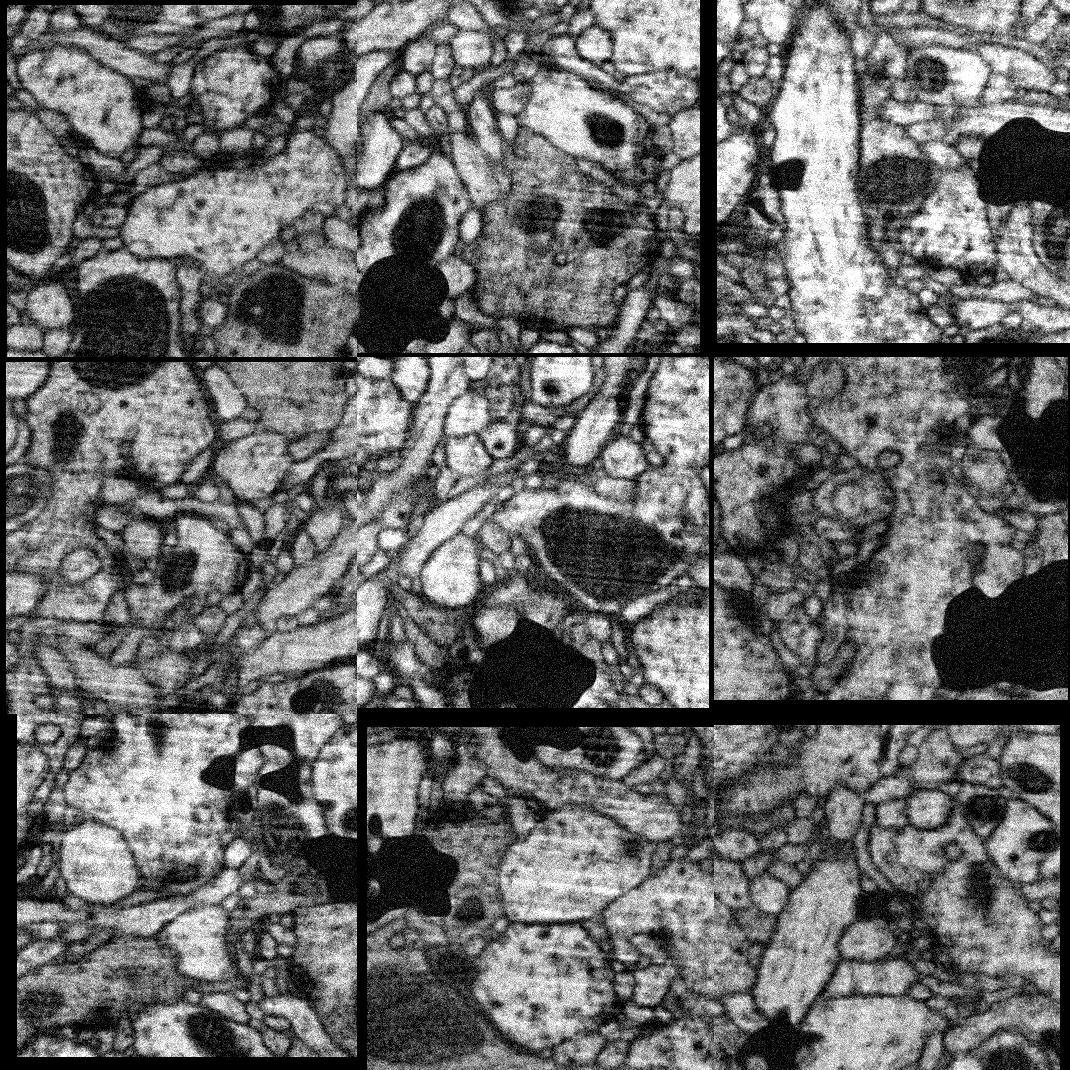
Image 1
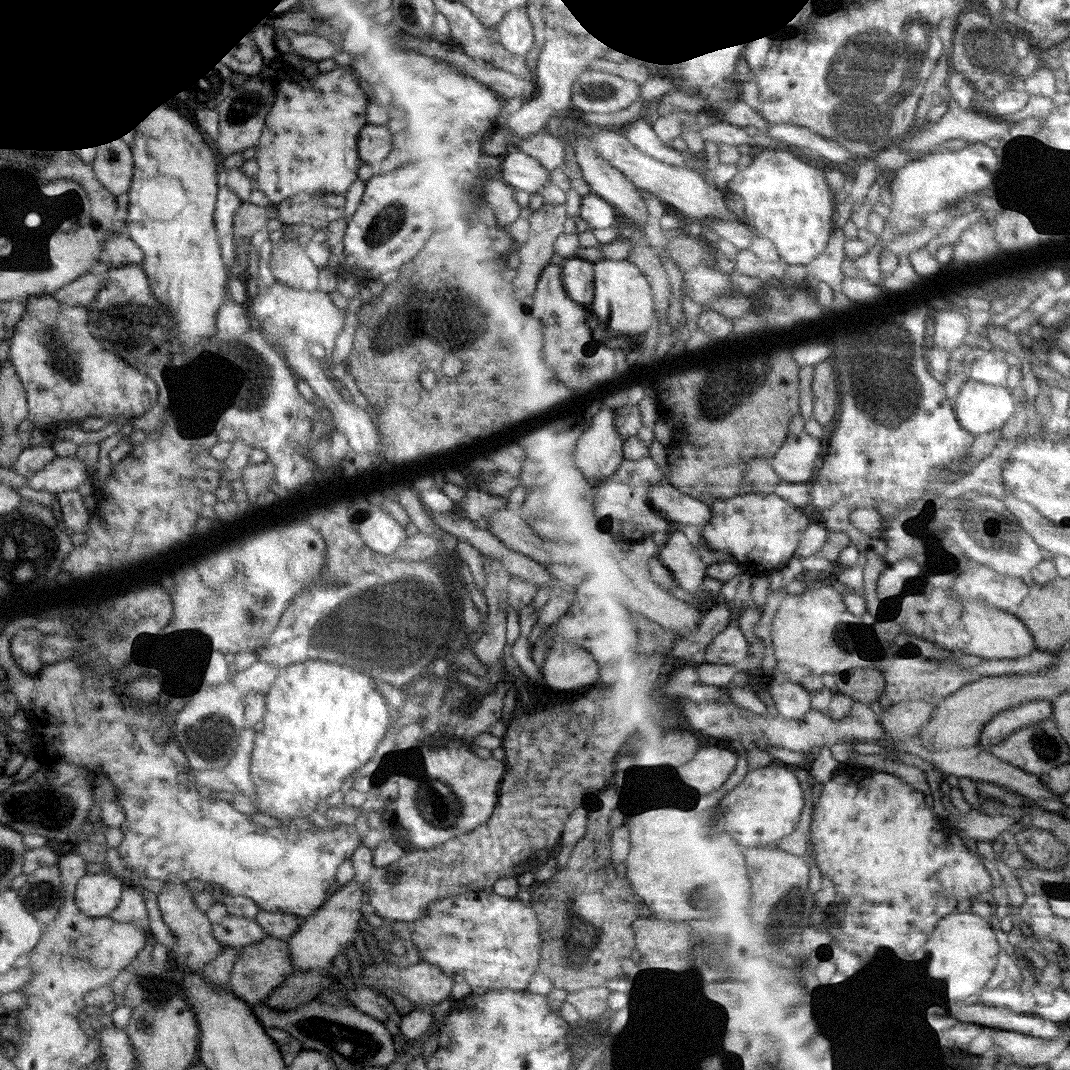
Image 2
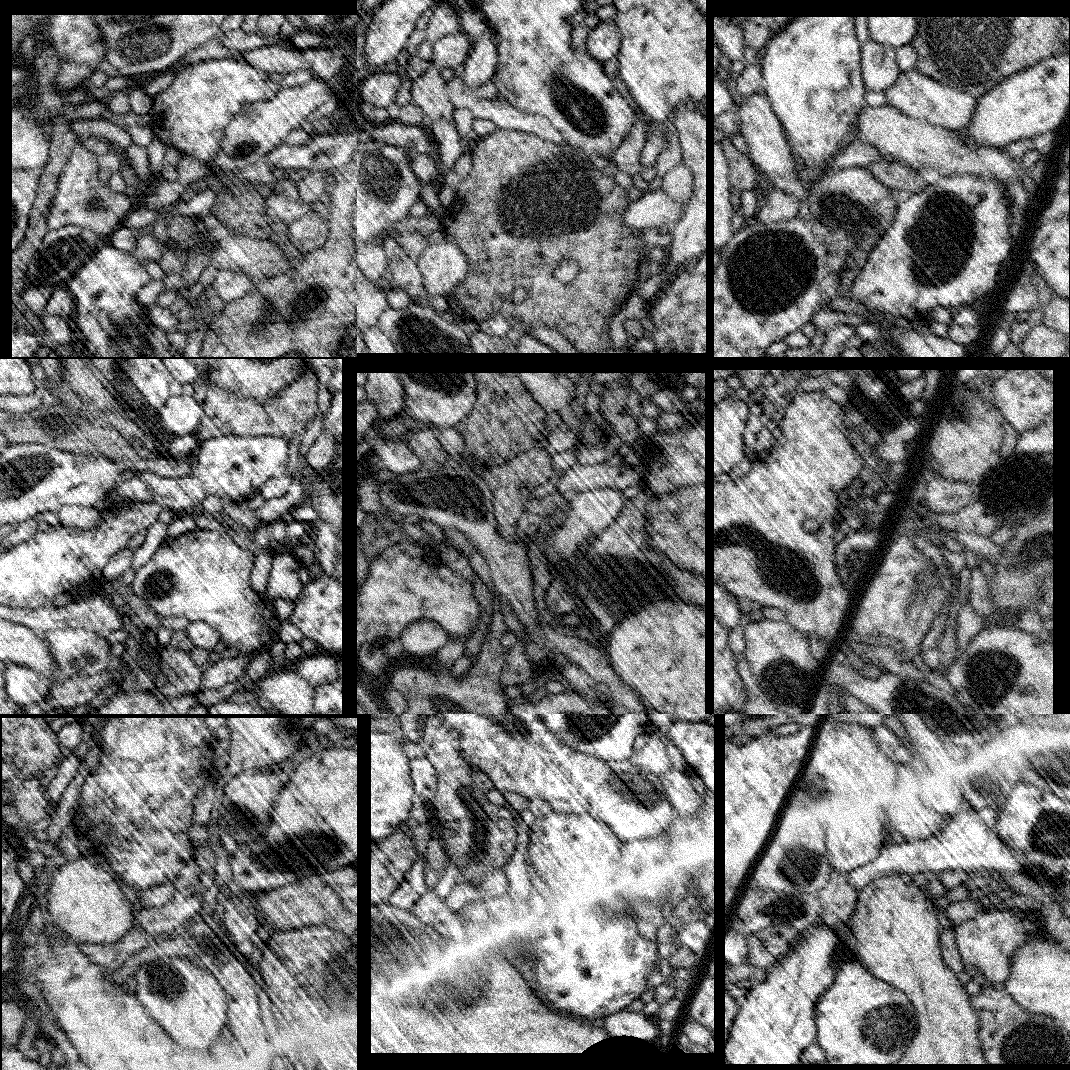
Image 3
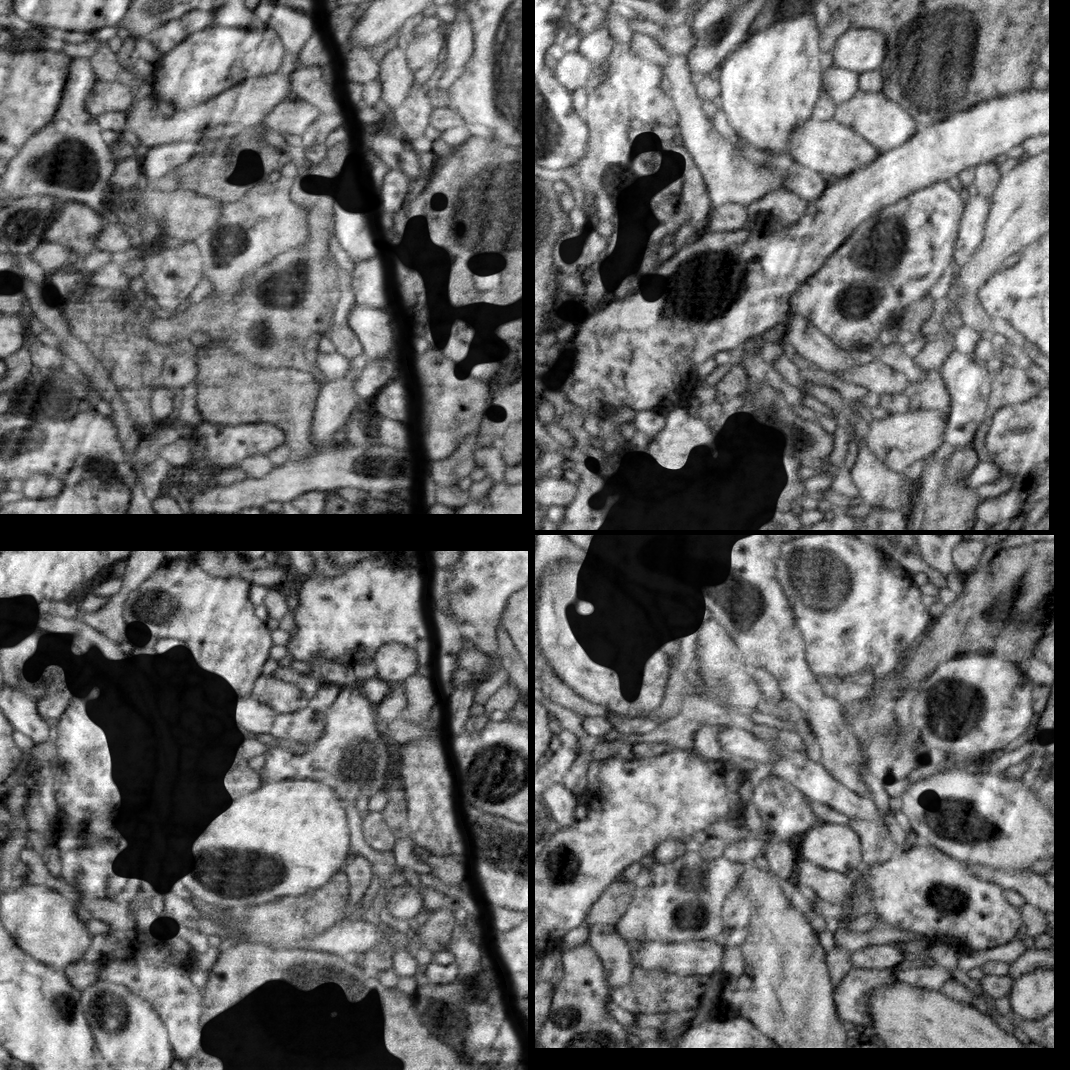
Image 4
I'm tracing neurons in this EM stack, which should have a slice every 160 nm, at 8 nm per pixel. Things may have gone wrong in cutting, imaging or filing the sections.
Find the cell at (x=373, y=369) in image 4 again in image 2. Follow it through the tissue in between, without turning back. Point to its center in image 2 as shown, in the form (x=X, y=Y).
(x=678, y=510)

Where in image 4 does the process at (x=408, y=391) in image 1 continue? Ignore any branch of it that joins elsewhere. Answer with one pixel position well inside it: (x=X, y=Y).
(x=374, y=326)

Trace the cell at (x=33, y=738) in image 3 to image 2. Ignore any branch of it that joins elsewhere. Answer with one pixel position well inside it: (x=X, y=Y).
(x=1057, y=782)

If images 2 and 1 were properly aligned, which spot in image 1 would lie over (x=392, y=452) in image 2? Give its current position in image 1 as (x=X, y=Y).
(x=608, y=322)

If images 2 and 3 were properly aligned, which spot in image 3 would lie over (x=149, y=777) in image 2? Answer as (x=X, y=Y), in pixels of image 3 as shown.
(x=826, y=703)

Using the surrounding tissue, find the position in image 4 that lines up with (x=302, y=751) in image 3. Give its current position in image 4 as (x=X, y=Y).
(x=260, y=771)

